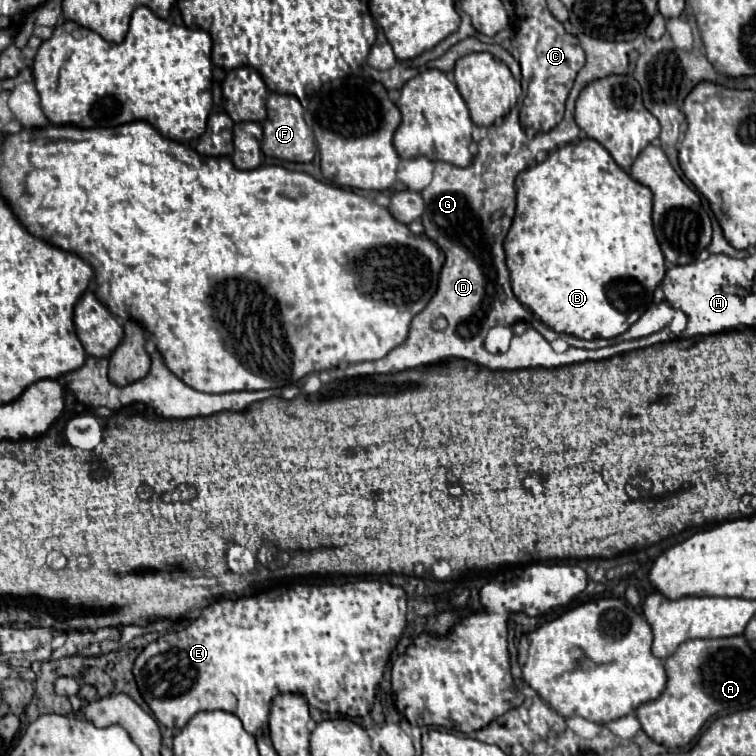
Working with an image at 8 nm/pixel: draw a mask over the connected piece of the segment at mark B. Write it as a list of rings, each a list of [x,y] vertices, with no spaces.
[[[584,138],[576,144],[566,144],[558,150],[554,150],[542,164],[532,166],[530,170],[524,170],[516,178],[516,194],[518,194],[518,204],[516,204],[516,216],[510,226],[510,232],[504,242],[506,250],[506,264],[510,270],[510,284],[514,296],[528,306],[548,328],[560,334],[572,334],[584,340],[594,340],[594,338],[616,338],[618,334],[626,332],[650,306],[652,306],[652,294],[656,286],[662,282],[666,274],[666,260],[660,250],[660,244],[654,234],[652,226],[652,192],[642,186],[640,182],[632,180],[608,154],[604,146],[600,146],[596,140]]]

